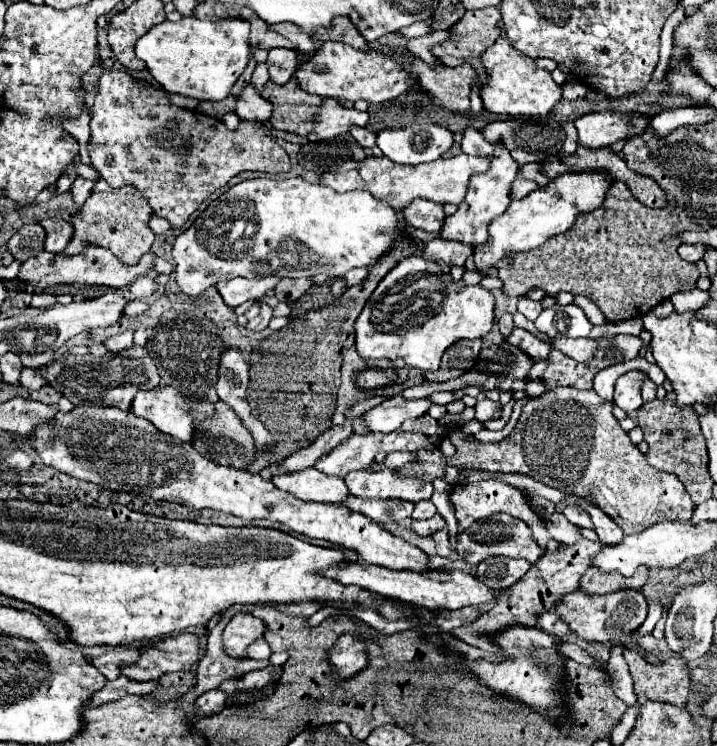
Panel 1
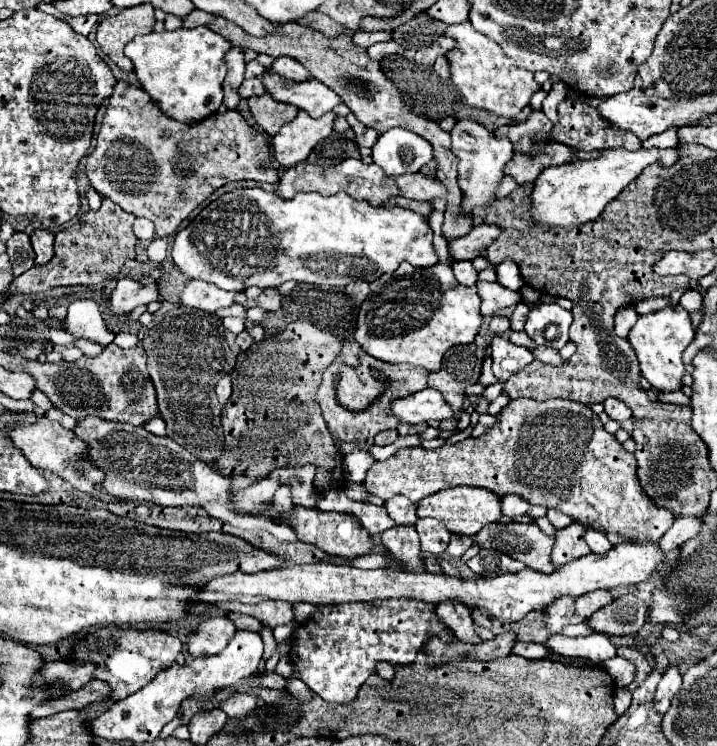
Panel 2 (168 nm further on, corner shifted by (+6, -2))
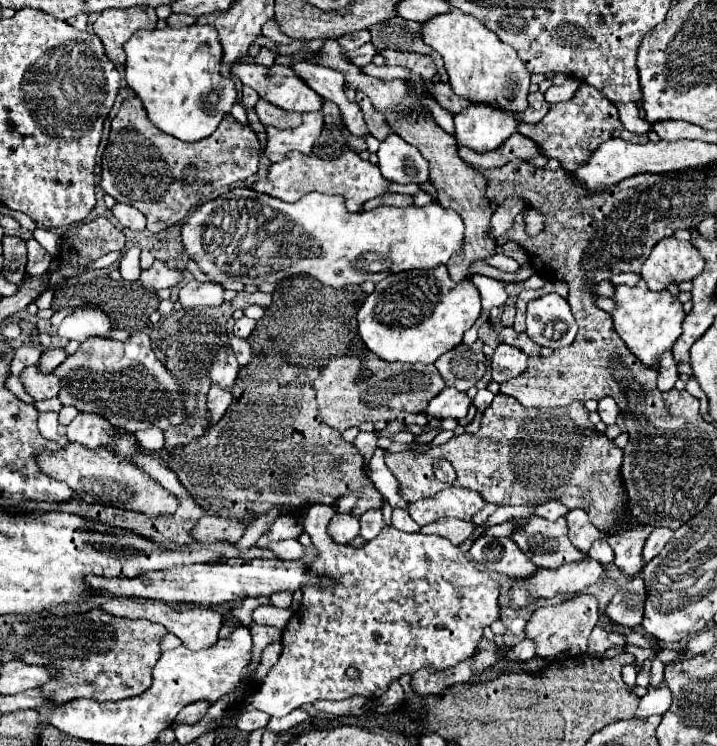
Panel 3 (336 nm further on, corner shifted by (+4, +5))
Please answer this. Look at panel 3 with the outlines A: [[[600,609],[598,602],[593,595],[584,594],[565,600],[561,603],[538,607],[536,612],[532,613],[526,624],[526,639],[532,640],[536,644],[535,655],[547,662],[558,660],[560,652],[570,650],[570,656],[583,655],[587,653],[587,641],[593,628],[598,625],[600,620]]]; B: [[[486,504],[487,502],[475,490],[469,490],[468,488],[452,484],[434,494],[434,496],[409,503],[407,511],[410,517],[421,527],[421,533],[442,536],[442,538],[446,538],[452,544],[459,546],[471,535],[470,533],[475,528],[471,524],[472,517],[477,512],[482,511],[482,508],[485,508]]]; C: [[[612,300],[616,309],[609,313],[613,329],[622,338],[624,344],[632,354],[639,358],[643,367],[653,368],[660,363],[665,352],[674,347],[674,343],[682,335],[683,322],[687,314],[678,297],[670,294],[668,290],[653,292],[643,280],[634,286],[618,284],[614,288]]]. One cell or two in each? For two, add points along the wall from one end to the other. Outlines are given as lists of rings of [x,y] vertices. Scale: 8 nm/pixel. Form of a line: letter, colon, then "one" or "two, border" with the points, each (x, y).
A: one
B: two, border (470, 521), (445, 516), (420, 526)
C: one

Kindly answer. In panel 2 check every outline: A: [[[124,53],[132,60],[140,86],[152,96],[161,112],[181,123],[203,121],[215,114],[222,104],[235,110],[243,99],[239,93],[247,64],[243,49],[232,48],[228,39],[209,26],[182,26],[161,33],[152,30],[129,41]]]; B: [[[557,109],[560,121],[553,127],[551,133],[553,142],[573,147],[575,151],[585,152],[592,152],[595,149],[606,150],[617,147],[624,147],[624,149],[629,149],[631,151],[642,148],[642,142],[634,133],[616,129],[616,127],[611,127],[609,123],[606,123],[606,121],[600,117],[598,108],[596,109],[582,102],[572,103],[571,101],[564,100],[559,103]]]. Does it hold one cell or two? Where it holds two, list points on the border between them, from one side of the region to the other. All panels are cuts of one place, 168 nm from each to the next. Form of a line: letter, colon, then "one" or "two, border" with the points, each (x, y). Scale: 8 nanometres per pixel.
A: two, border (231, 47), (224, 56), (226, 72), (222, 82), (223, 103)
B: one

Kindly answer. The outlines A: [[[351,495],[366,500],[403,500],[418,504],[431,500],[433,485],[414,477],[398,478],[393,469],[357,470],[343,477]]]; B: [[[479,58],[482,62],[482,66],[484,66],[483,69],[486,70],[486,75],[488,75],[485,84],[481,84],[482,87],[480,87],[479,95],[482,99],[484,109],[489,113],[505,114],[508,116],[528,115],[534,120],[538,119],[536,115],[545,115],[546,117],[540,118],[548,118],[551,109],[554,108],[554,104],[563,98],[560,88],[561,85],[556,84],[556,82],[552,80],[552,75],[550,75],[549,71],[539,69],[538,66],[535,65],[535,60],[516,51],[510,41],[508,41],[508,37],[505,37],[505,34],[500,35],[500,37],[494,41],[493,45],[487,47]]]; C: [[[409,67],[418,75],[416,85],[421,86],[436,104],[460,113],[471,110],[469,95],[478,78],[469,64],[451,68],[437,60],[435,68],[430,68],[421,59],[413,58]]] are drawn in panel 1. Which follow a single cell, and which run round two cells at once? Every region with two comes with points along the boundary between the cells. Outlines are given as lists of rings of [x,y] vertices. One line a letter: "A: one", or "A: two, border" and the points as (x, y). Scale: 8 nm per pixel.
A: one
B: one
C: one

